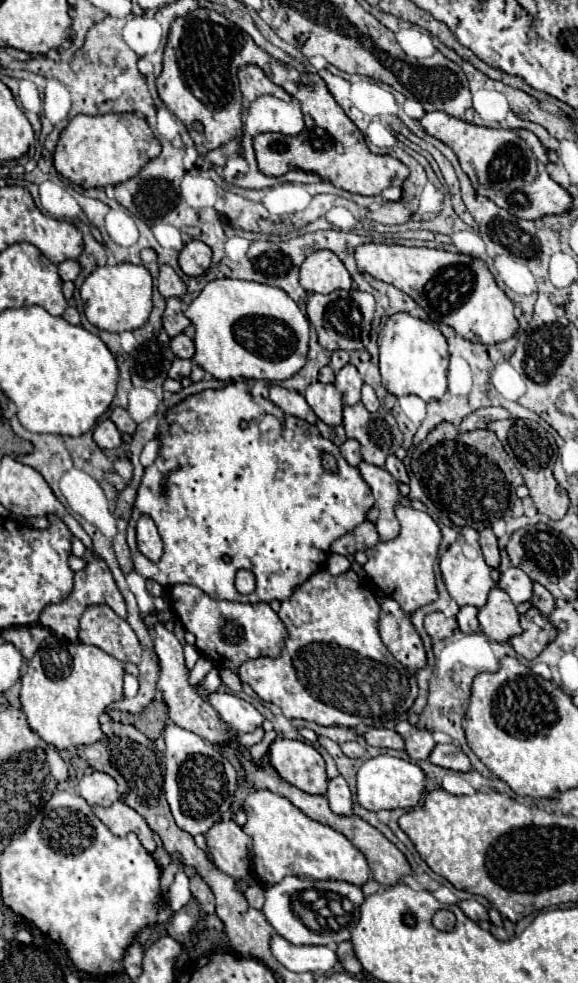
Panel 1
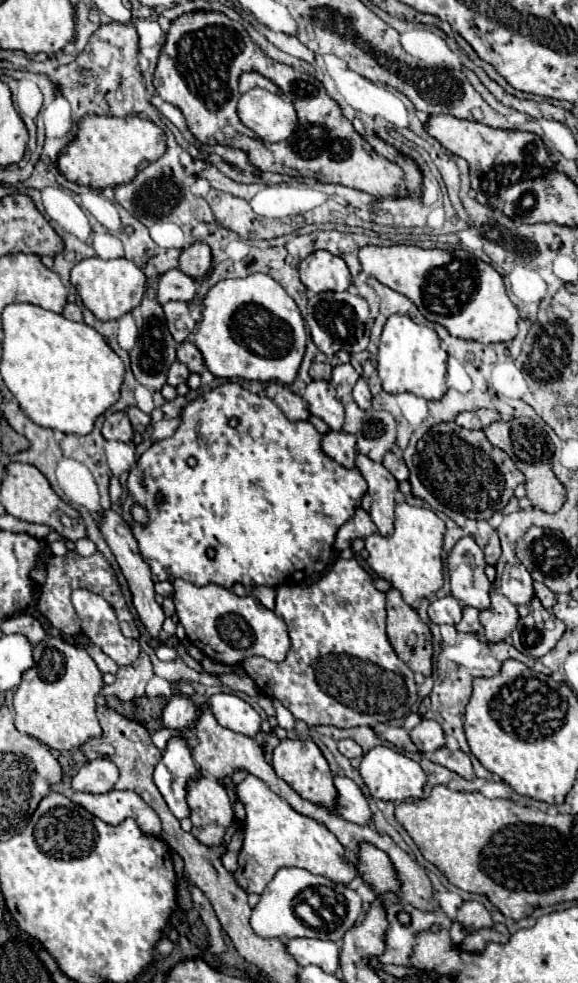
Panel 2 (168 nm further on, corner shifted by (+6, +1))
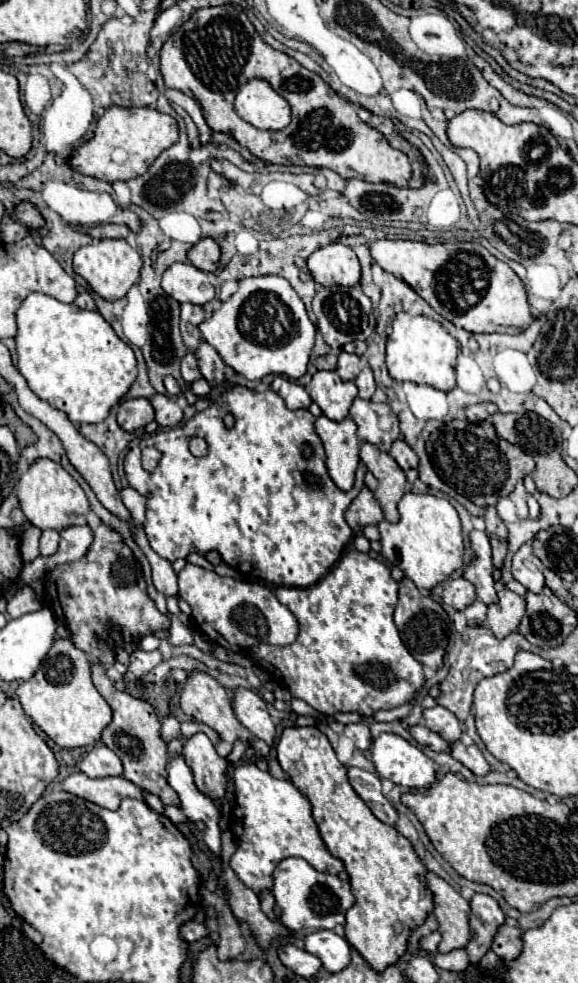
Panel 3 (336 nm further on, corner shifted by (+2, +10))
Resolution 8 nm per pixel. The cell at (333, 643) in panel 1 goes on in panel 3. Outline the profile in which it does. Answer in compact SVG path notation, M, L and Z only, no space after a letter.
M350 548L348 554L344 554L340 562L336 562L332 570L314 586L306 588L278 586L276 598L290 612L294 612L296 620L300 622L300 634L296 638L296 644L294 646L258 644L248 650L248 656L256 666L260 666L284 688L288 688L294 698L304 700L322 714L358 710L370 716L376 710L388 710L408 704L414 698L414 694L422 688L424 684L422 664L414 660L414 656L406 650L404 642L400 640L398 628L392 620L398 600L398 582L392 578L390 568L384 562Z

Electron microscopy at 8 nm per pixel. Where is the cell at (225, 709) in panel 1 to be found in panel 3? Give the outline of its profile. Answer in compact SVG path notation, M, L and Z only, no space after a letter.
M234 688L232 692L232 708L236 718L260 740L266 744L272 744L274 740L274 724L268 714L266 702L252 690L246 688Z

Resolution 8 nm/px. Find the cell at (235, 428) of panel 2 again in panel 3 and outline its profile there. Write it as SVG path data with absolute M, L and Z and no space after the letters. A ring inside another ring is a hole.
M232 384L218 400L206 410L196 412L188 422L166 432L156 432L136 448L130 448L124 470L128 484L138 494L148 496L144 532L158 556L176 562L178 558L186 560L192 552L204 556L216 550L230 568L276 586L312 586L332 568L342 548L352 538L344 512L362 490L366 474L366 466L360 462L352 490L344 492L334 486L326 474L324 448L314 430L314 416L308 410L288 410L274 390L256 392L238 384ZM228 412L236 416L232 428L224 426L224 416ZM192 436L206 440L208 454L204 458L190 454L188 442ZM140 446L156 446L162 454L152 474L144 472L140 466ZM304 446L312 446L312 456L304 456ZM308 476L316 476L320 482L312 484Z

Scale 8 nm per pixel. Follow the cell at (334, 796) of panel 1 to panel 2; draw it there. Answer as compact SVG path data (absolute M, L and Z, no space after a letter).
M334 777L338 789L338 815L356 825L372 825L372 811L362 789L348 777Z

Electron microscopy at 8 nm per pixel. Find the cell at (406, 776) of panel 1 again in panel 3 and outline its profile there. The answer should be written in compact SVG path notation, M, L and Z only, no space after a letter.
M380 734L372 742L372 762L380 778L406 788L430 786L436 776L436 764L420 748L396 734Z

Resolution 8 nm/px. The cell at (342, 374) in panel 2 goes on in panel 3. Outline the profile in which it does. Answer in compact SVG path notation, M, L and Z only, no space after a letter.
M342 352L338 356L338 368L336 368L336 374L348 382L348 380L354 380L358 374L360 374L360 358L356 354L346 354Z

